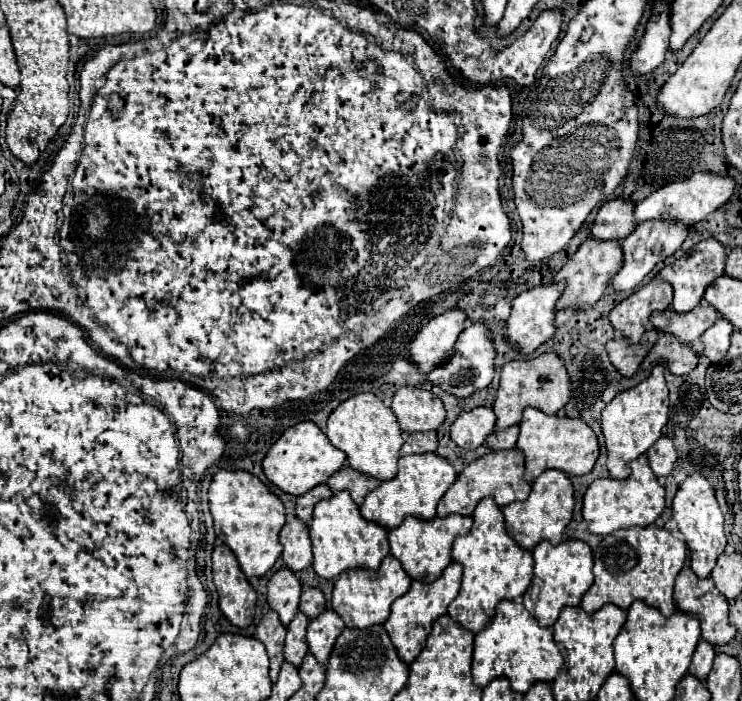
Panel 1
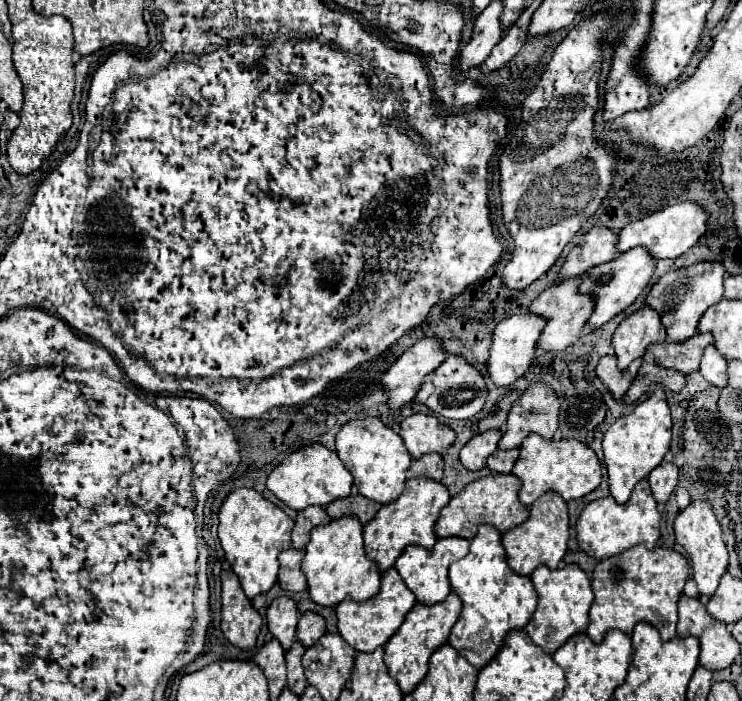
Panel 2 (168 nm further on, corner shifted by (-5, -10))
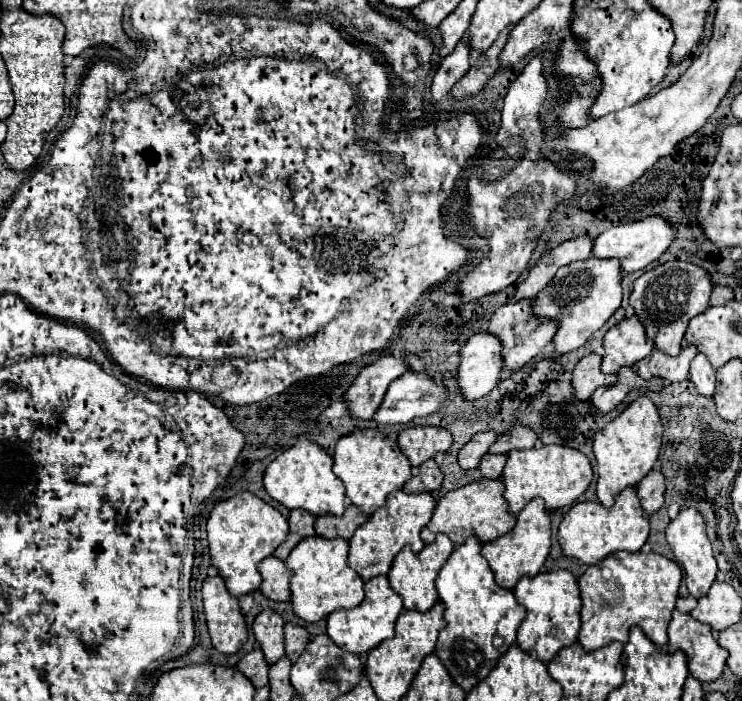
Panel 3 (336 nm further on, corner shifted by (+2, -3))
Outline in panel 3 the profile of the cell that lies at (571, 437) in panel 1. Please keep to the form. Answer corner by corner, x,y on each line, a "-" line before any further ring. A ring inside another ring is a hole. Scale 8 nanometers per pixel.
542,445
532,447
528,451
512,451
508,455
502,481
506,485
504,497
508,501
508,511
512,515
518,515
522,507
536,497
544,499
546,511
556,511
574,505
576,499
588,489
592,481
592,467
588,457
576,449
562,445

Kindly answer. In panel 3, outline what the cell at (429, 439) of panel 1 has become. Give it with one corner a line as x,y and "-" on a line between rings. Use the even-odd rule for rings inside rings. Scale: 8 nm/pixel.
428,459
418,467
414,477
404,485
404,493
432,493
438,491
442,483
442,473
434,459

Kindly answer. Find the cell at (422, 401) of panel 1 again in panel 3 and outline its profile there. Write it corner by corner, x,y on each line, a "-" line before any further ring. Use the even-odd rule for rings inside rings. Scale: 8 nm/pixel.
410,427
398,435
398,447
412,467
434,459
436,453
446,453
450,445
452,435
442,427

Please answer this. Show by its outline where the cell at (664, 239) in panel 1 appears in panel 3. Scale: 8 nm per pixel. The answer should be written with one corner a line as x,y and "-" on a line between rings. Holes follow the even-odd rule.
590,257
586,261
574,261
566,267
560,267
554,279
538,291
538,295
532,299
532,313
542,315
542,319
558,321
558,331
552,339
556,355
566,355
582,347
588,337
610,319
622,301
620,281
620,261

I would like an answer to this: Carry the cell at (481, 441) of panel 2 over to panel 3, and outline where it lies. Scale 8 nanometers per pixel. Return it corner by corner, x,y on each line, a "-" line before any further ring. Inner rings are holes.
486,431
486,433
476,433
458,453
458,463
462,469
476,469
480,459
488,453
490,445
498,439
496,433

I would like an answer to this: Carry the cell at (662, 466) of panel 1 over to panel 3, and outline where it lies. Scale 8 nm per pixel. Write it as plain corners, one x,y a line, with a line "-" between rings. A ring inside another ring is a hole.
650,471
650,475
646,475
640,483
638,483
638,499
640,499
640,505
644,509
646,515
652,515
656,513
662,505
664,505
664,475
660,471

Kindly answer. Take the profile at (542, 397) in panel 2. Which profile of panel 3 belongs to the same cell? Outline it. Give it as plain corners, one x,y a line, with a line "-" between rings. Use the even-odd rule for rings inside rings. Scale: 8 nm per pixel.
514,425
506,435
498,437
498,441
490,447
490,453
508,455
514,449
532,449
536,441
538,441
538,437
532,429
522,427
522,425

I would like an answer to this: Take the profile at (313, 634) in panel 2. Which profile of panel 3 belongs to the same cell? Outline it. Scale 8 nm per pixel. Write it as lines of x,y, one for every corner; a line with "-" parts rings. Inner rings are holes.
288,623
288,625
284,625
284,643
286,643
284,645
286,655
290,657
292,663
296,663
308,645
308,631
304,627

